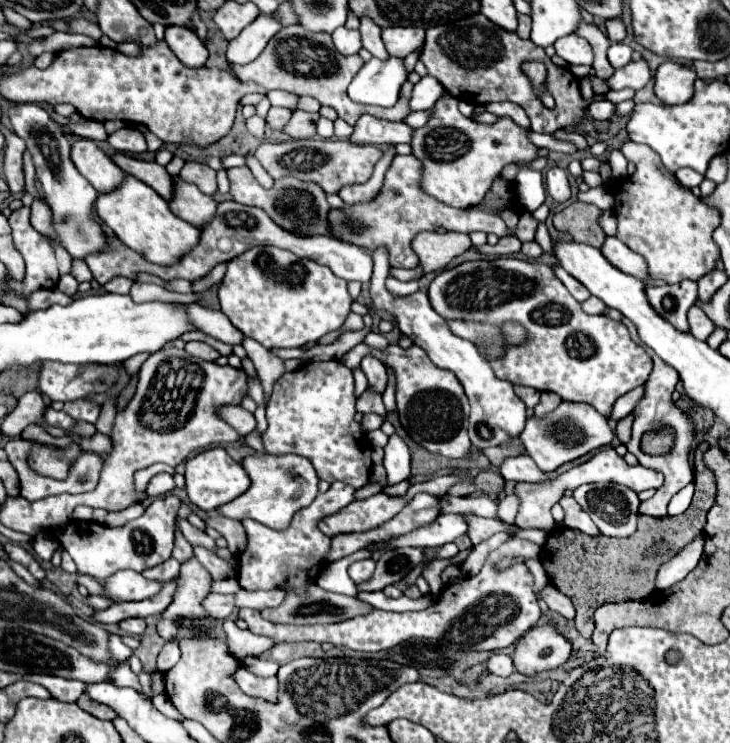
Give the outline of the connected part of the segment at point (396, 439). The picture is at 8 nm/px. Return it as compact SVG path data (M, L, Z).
M399 435L389 437L383 465L387 471L387 485L397 485L409 479L409 447Z

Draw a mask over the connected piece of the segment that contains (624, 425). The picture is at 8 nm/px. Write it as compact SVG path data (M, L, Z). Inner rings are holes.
M629 413L627 417L623 417L619 423L617 423L617 437L619 441L625 445L629 441L629 431L631 431L631 423L635 419L635 413Z

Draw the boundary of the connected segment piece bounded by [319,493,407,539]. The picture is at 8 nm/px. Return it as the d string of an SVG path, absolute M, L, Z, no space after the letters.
M377 493L363 501L353 501L345 509L341 509L335 515L325 517L319 523L319 529L331 539L339 533L361 533L369 531L373 527L379 527L381 523L387 523L397 515L407 503L403 497L387 497L385 493Z

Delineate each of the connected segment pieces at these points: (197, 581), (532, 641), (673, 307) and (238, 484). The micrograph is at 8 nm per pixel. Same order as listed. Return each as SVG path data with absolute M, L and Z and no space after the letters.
M189 559L181 565L181 573L175 579L177 593L173 603L163 611L161 621L157 625L158 634L167 641L175 641L179 623L183 619L201 619L209 617L203 609L203 599L211 593L211 575L205 573L203 567L197 565L197 559Z
M545 623L529 629L515 645L515 669L525 675L535 675L547 669L561 667L571 655L571 643L557 631L555 623Z
M681 281L675 285L647 285L649 303L653 303L653 309L667 319L677 331L689 331L687 323L687 311L697 301L697 283L695 281Z
M213 447L213 449L201 451L195 457L191 457L185 463L185 481L187 481L187 495L189 495L191 503L195 503L197 507L201 507L207 513L233 501L235 497L243 495L251 485L251 479L245 473L245 469L241 467L241 463L233 461L223 447Z

